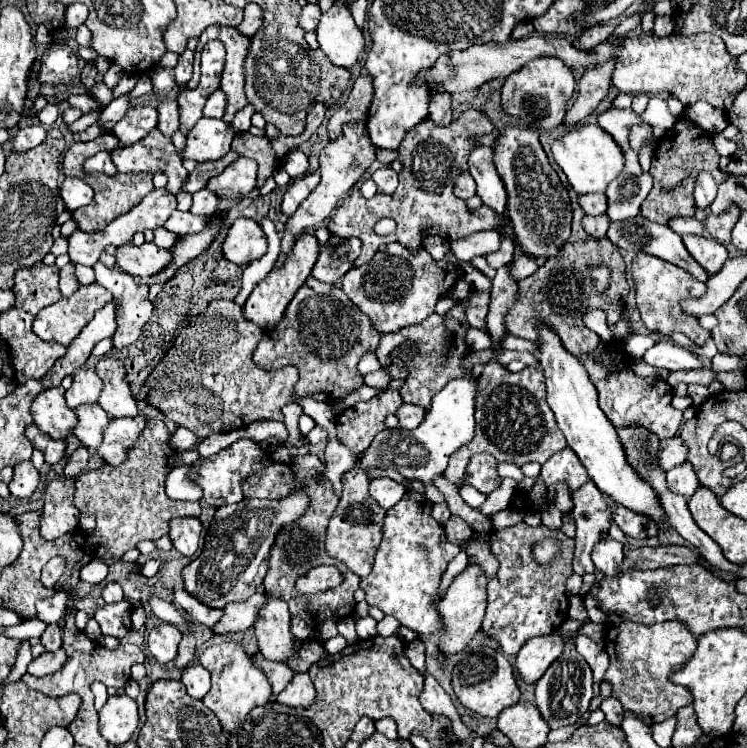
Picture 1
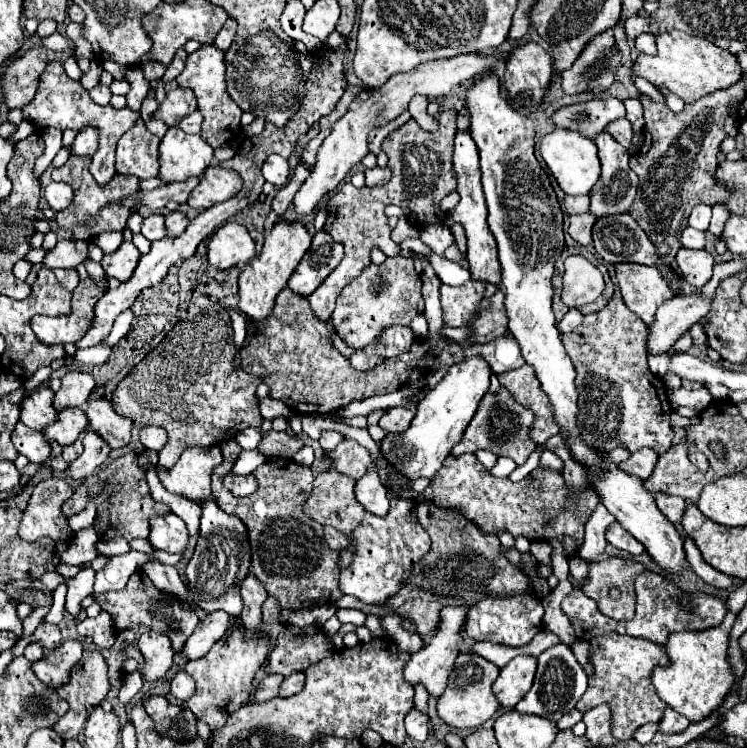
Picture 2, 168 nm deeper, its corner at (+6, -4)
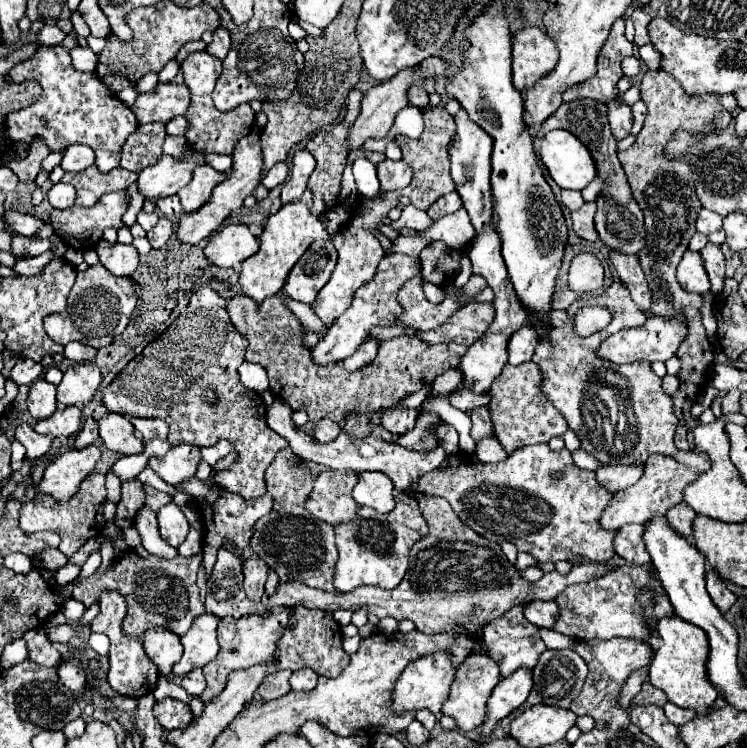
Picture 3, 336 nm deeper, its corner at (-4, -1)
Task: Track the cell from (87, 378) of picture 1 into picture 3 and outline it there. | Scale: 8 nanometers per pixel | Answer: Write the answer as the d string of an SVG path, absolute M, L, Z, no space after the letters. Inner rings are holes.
M92 360L76 362L66 372L58 384L58 404L62 406L84 406L92 402L94 392L102 382L102 374Z

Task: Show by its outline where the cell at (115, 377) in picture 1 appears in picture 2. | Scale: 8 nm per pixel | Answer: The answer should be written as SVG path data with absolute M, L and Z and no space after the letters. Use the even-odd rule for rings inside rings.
M92 393L86 407L86 415L90 421L90 429L102 435L112 449L120 449L130 441L132 421L124 415L118 415L112 401L104 395Z

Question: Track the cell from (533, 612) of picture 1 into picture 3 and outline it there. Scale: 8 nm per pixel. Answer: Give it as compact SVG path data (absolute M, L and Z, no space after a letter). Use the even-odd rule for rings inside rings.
M516 606L512 610L508 610L504 616L500 616L498 620L490 622L484 630L482 630L482 644L484 644L484 650L486 654L500 666L500 678L506 678L510 676L514 670L518 668L528 668L532 670L536 666L536 660L538 656L546 650L540 634L538 634L538 628L528 624L522 616L522 606Z

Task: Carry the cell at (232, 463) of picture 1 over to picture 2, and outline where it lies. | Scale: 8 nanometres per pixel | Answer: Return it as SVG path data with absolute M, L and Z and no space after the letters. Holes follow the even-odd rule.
M192 447L182 453L172 469L158 469L162 485L176 495L202 503L212 497L212 471L222 463L222 451L214 447Z

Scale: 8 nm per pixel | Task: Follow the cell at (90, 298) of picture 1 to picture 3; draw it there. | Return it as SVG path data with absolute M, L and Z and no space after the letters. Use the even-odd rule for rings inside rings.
M102 264L88 266L88 270L78 272L76 282L68 296L68 306L62 312L44 318L44 330L54 342L62 346L76 340L92 348L104 348L116 340L114 336L124 332L134 306L136 306L136 292L132 278L112 276Z

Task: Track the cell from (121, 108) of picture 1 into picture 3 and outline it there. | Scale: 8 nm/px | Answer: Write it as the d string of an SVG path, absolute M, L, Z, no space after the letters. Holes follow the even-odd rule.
M74 144L74 146L66 148L64 158L60 162L60 168L64 172L80 172L80 170L92 166L92 164L94 164L94 152L92 152L92 148Z

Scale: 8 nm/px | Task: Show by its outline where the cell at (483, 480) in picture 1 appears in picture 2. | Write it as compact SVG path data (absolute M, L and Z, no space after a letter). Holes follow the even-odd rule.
M474 453L448 457L430 485L434 489L434 503L438 507L460 507L464 511L464 517L468 517L484 531L498 533L506 529L514 537L524 535L532 541L562 541L564 535L570 535L578 543L582 543L584 523L594 507L600 503L592 489L590 499L574 503L570 497L566 497L566 485L562 483L562 475L554 471L544 471L534 481L524 479L518 483L512 483L509 477L486 475Z

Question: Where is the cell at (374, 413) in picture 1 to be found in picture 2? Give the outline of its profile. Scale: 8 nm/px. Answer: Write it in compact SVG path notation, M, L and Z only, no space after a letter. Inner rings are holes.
M322 431L322 437L320 437L320 445L322 445L322 449L324 451L334 451L336 449L336 445L340 443L340 441L344 441L346 437L342 435L342 433L338 433L338 431Z

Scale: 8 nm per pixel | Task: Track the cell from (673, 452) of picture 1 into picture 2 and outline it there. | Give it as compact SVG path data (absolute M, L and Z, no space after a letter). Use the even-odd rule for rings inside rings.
M644 447L640 451L634 451L632 453L632 459L626 461L626 463L620 463L620 467L640 479L648 479L652 473L654 473L654 467L658 463L658 453L650 447Z

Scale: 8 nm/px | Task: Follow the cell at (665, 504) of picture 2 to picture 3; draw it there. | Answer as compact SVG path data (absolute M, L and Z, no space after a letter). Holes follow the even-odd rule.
M676 504L676 508L668 510L666 518L668 518L668 526L676 534L688 538L692 534L692 520L696 518L696 512L692 512L692 508L688 508L686 504Z

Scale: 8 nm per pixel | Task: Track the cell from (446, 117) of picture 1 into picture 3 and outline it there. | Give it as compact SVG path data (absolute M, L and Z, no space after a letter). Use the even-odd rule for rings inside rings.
M412 86L408 90L408 102L418 106L418 108L426 108L428 106L428 92L424 88L420 88L420 86Z

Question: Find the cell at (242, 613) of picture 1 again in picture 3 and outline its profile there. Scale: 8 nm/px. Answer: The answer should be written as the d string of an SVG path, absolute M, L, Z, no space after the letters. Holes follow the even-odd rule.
M212 614L198 616L192 624L192 628L180 638L184 646L184 654L180 662L172 666L172 674L184 676L194 668L206 666L210 660L216 658L218 652L218 640L216 640L216 628L218 628L220 618Z

